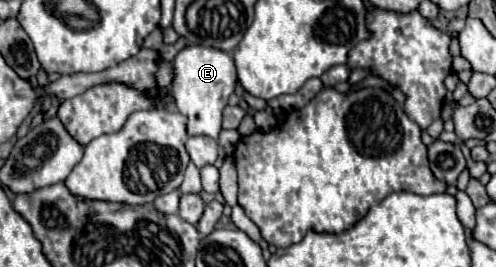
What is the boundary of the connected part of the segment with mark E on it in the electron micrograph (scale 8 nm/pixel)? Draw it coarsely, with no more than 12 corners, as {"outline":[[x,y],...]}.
{"outline":[[188,44],[172,96],[190,136],[218,138],[236,90],[232,54]]}

